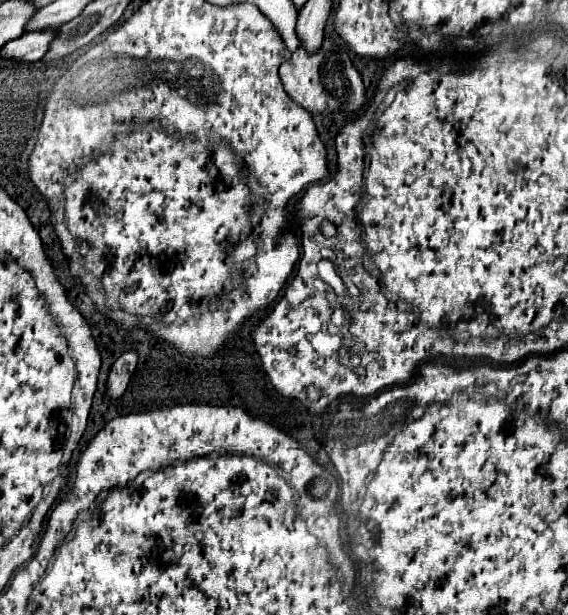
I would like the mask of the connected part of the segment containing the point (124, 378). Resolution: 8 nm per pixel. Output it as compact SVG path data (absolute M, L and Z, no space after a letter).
M125 352L115 360L107 378L107 388L105 388L105 394L109 400L119 400L125 394L127 384L135 372L135 366L137 366L135 352Z

